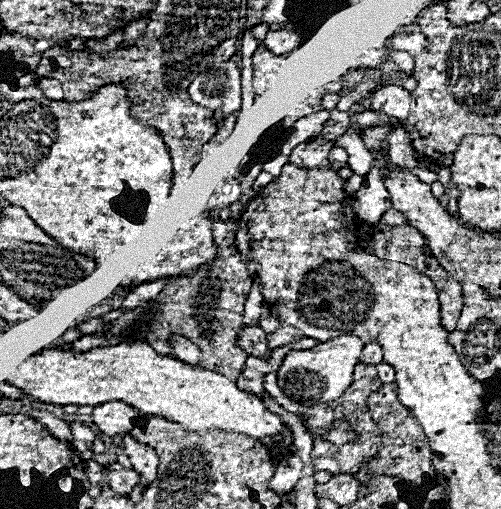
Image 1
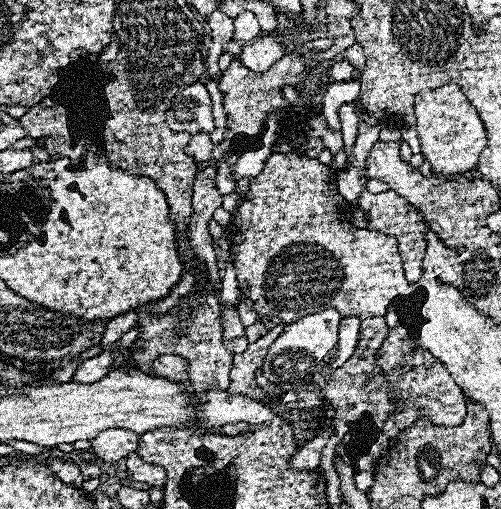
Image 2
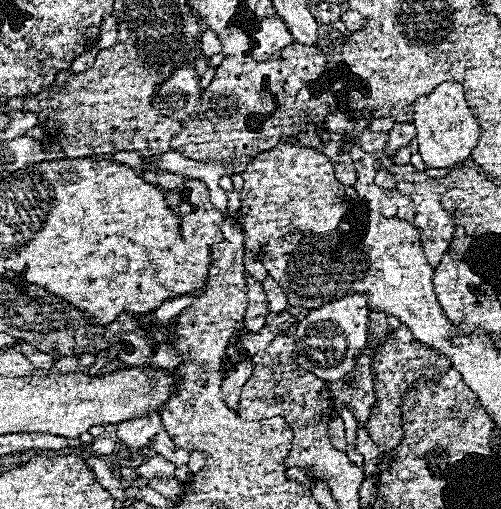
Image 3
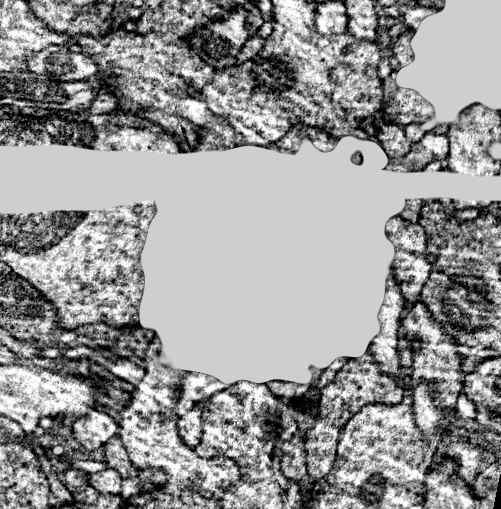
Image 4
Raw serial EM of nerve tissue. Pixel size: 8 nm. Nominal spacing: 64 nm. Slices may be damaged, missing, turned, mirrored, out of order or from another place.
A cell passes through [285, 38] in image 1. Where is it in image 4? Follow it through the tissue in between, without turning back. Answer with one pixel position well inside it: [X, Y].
[331, 19]

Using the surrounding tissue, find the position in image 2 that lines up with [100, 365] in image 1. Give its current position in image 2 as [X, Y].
[92, 398]

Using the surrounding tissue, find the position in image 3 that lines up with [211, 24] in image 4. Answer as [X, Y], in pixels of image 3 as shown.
[160, 77]

